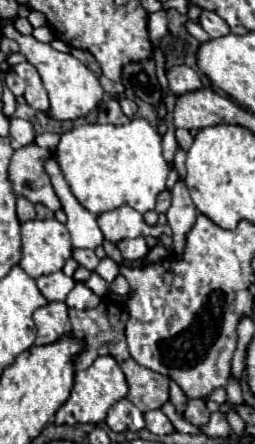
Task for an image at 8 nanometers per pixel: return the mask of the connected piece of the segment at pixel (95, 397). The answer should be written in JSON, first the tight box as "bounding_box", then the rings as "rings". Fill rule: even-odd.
{"bounding_box":[55,356,127,424],"rings":[[[99,356],[87,370],[75,372],[75,386],[71,390],[69,400],[57,410],[55,424],[87,424],[87,422],[101,422],[107,416],[107,410],[121,398],[127,396],[127,382],[125,374],[121,372],[119,364],[111,356]]]}

